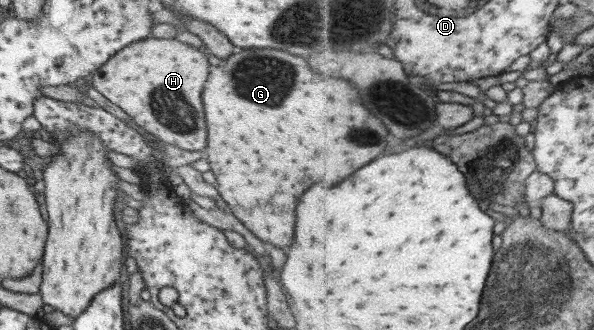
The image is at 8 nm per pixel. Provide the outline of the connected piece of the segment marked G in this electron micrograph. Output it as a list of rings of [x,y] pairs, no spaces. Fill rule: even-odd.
[[[236,49],[219,65],[211,65],[201,101],[207,125],[207,149],[202,152],[215,175],[221,199],[255,237],[275,247],[291,245],[293,207],[309,185],[319,181],[341,183],[387,147],[389,129],[361,103],[359,89],[353,83],[317,75],[301,57],[277,49]]]

